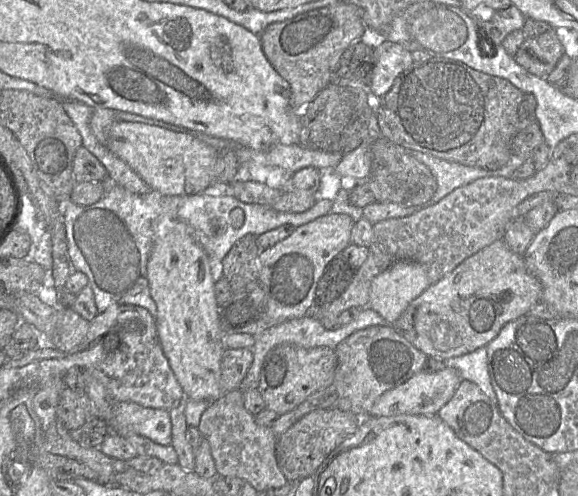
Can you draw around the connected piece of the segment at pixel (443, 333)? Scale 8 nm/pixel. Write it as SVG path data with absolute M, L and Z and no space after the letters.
M504 239L465 259L437 283L415 298L392 325L428 357L446 360L487 346L509 322L526 315L542 297L542 285L527 269L524 257L513 252Z

